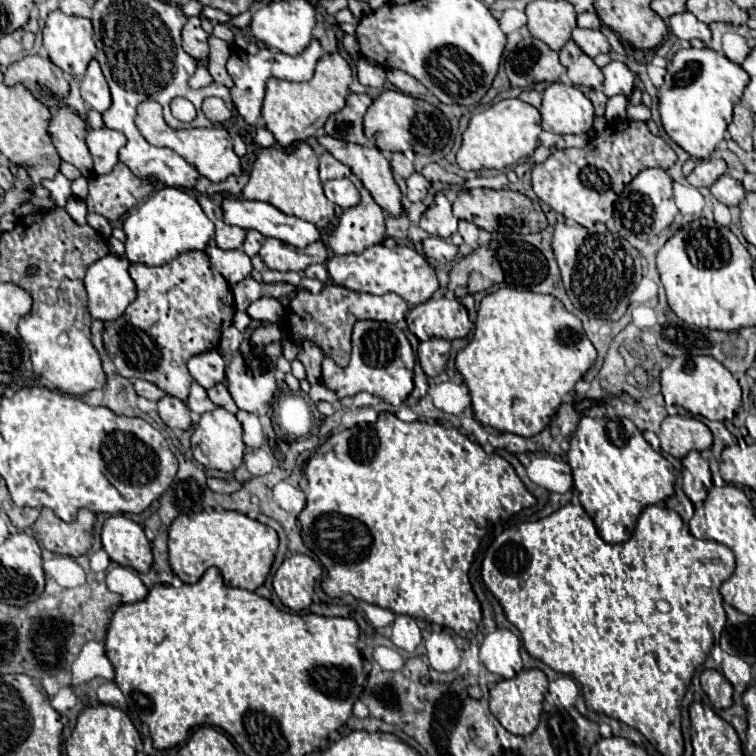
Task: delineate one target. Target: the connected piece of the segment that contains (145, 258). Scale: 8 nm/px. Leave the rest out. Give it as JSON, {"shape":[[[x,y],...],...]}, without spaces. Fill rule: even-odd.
{"shape":[[[165,186],[151,194],[139,208],[133,208],[123,224],[127,234],[125,256],[129,262],[159,266],[189,250],[205,250],[215,234],[213,222],[207,218],[199,202],[181,188]]]}

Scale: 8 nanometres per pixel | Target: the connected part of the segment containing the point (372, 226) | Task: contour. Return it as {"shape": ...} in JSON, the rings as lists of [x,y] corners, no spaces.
{"shape":[[[349,176],[351,182],[361,192],[361,202],[347,208],[339,218],[337,228],[329,238],[329,248],[333,254],[359,254],[365,248],[385,240],[385,212],[365,190],[359,178]]]}

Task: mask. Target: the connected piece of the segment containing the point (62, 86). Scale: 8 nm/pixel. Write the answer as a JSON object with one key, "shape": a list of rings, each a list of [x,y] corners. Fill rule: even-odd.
{"shape":[[[35,54],[23,56],[21,60],[3,68],[3,76],[7,86],[17,82],[27,86],[49,108],[59,106],[69,92],[69,82],[63,78],[63,72],[49,58]]]}

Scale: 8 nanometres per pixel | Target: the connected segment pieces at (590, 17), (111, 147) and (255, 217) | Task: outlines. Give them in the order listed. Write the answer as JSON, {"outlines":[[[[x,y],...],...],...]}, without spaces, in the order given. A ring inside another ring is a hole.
{"outlines":[[[[584,12],[577,15],[577,26],[588,29],[600,29],[601,21],[595,12]]],[[[101,128],[101,130],[89,130],[87,134],[87,146],[93,156],[93,168],[95,174],[107,174],[113,170],[113,166],[119,162],[119,148],[127,138],[111,128]]],[[[225,198],[223,202],[223,210],[225,210],[225,222],[233,224],[233,226],[241,226],[245,230],[257,230],[263,236],[269,238],[279,238],[285,244],[291,244],[295,248],[307,248],[309,244],[313,244],[315,240],[321,240],[319,230],[307,222],[307,220],[299,220],[297,216],[287,216],[283,214],[279,208],[267,204],[267,202],[251,202],[251,200],[239,200],[239,198]]]]}

